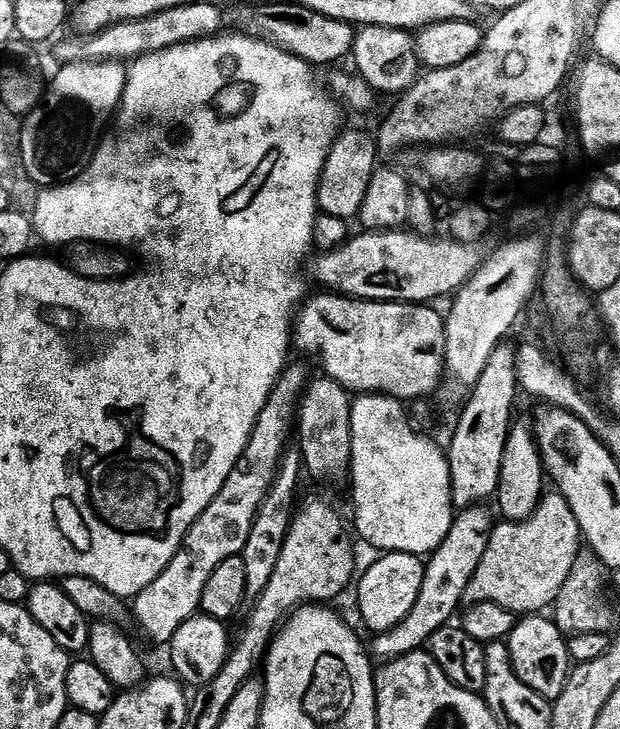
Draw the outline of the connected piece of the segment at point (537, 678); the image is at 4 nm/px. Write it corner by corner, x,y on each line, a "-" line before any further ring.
528,614
517,619
506,641
510,650
510,658
518,678
530,686
543,700
554,702
562,694
568,681
570,657
568,640
555,619
544,614

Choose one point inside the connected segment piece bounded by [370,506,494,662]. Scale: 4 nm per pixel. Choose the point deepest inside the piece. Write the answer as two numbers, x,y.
448,572

